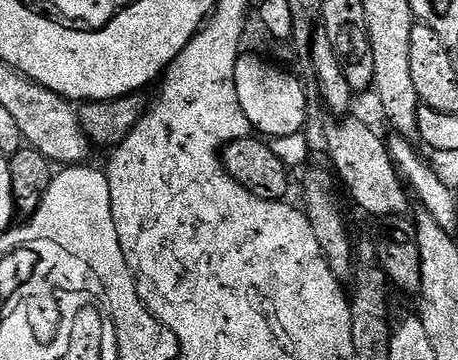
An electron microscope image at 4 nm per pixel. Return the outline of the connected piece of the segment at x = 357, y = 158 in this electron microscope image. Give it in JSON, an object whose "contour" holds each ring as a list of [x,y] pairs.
{"contour":[[[343,117],[327,128],[327,150],[331,163],[335,166],[334,174],[339,174],[338,182],[347,186],[351,199],[367,215],[390,217],[406,216],[408,190],[405,188],[400,171],[396,169],[391,155],[387,151],[384,136],[379,136],[367,123],[359,119]]]}

